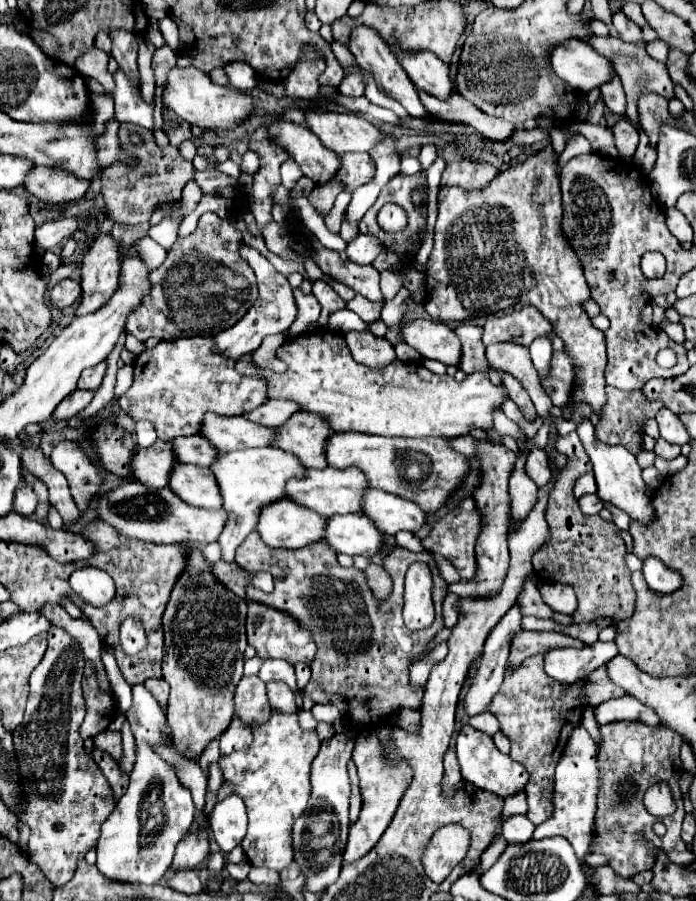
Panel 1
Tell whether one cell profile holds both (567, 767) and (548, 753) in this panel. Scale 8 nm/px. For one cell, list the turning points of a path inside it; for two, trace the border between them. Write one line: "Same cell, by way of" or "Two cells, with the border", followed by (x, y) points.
Two cells, with the border (536, 826), (544, 823), (548, 816), (553, 814), (552, 794), (555, 769), (569, 737), (580, 724)

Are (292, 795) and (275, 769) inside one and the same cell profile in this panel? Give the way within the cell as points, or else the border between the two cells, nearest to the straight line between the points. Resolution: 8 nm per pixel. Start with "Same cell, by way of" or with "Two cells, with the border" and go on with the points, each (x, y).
Same cell, by way of (283, 785)

